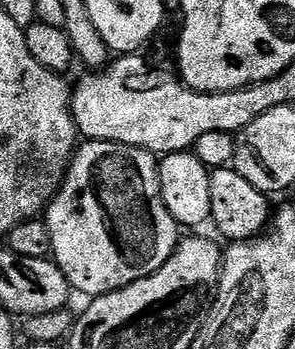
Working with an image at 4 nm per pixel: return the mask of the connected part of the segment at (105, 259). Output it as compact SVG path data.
M84 140L76 148L71 164L67 167L67 173L63 176L63 183L59 186L59 192L56 193L51 204L45 210L45 224L47 234L51 240L51 257L61 272L67 276L68 286L79 293L84 293L87 299L104 297L107 293L115 293L119 289L129 287L138 281L144 281L147 277L152 277L158 269L173 255L173 251L179 245L181 240L180 226L176 225L173 215L165 207L161 199L161 187L159 186L159 161L156 154L147 149L134 149L128 145L114 145L108 141L89 141Z

